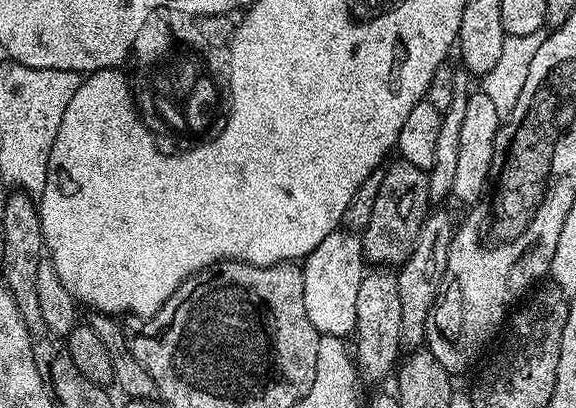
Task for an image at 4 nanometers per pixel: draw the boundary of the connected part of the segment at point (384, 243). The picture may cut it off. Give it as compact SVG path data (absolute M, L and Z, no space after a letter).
M396 161L388 163L383 184L379 184L379 192L373 201L371 221L360 235L366 263L377 268L399 268L409 259L419 236L419 228L431 210L428 173L415 168L415 164L410 162Z

